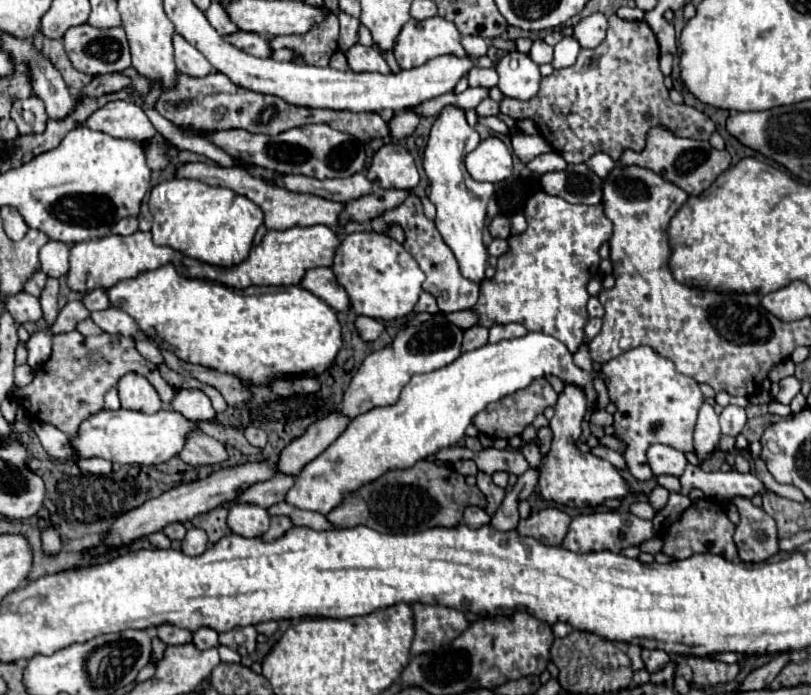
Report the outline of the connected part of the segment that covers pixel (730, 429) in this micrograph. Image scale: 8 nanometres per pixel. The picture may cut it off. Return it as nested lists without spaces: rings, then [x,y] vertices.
[[[735,404],[725,406],[723,414],[719,416],[719,422],[721,422],[721,434],[727,434],[727,436],[737,436],[737,434],[743,430],[745,422],[747,422],[745,408],[735,406]]]

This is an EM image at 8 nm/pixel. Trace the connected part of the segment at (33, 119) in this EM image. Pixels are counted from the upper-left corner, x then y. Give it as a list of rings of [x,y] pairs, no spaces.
[[[29,96],[25,100],[15,100],[11,118],[15,120],[15,124],[23,136],[25,134],[41,134],[47,124],[45,104],[37,96]]]

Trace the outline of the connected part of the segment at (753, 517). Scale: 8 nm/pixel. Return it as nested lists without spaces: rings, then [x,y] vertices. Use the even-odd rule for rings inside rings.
[[[747,498],[731,500],[741,514],[741,522],[735,530],[735,544],[743,562],[763,562],[779,552],[777,528],[773,518],[761,508],[755,508]]]

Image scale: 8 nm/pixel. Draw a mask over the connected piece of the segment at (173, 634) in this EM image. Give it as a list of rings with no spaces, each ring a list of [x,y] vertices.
[[[161,624],[157,628],[157,636],[169,646],[191,642],[191,632],[189,630],[183,630],[183,628],[177,628],[177,626],[171,626],[171,624]]]

